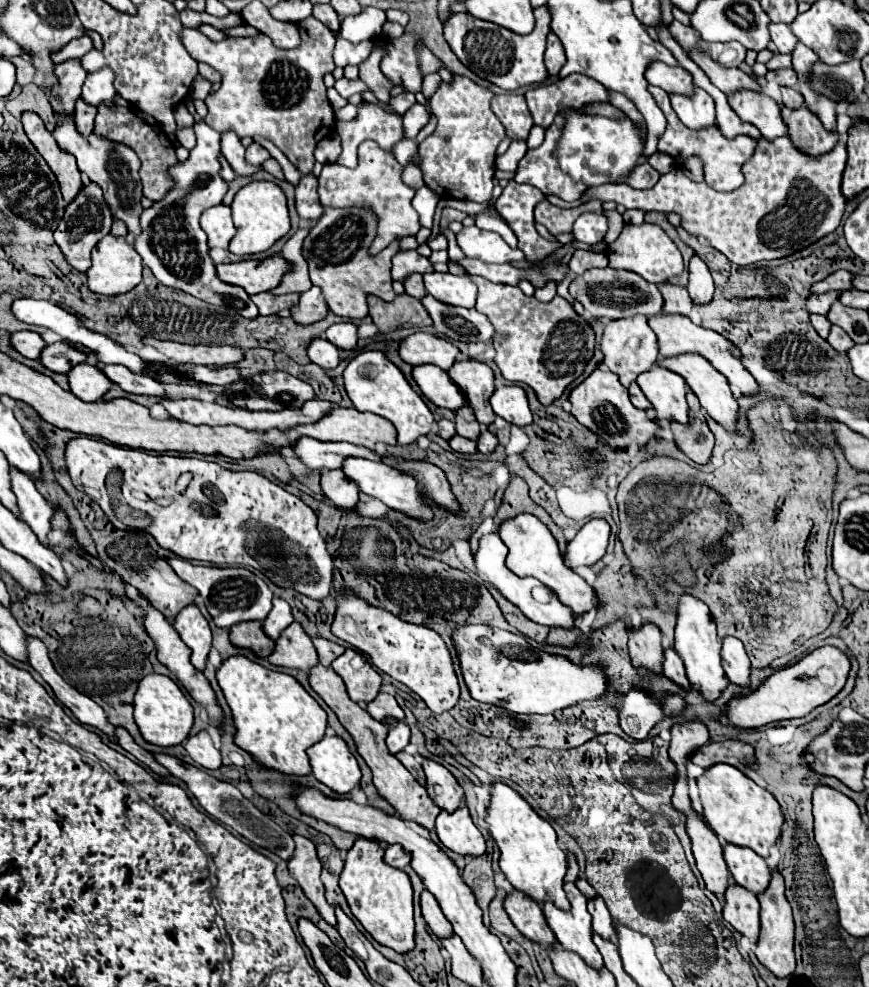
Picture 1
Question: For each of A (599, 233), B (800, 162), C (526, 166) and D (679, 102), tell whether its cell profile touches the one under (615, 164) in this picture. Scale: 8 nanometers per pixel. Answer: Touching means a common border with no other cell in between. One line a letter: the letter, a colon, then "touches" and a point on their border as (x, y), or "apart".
A: apart
B: touches (600, 185)
C: touches (557, 157)
D: apart

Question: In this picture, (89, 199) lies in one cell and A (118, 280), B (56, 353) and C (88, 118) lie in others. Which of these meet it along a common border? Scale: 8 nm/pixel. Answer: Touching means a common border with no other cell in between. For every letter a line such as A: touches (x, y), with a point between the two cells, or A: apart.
A: touches (93, 249)
B: apart
C: apart

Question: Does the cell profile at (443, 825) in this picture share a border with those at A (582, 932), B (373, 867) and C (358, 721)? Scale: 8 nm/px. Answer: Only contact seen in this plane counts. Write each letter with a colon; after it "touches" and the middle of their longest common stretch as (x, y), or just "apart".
A: apart
B: apart
C: touches (435, 819)

